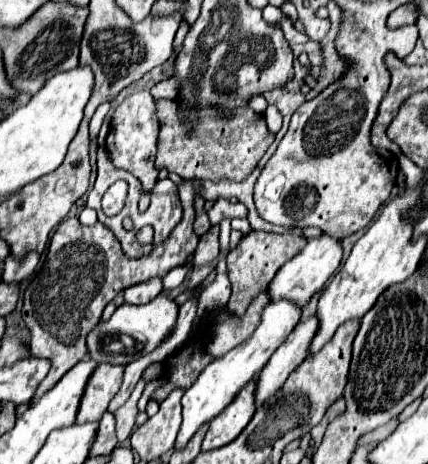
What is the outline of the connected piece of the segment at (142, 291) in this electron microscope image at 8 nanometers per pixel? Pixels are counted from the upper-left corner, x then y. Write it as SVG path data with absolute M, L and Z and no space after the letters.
M152 279L152 281L146 281L142 285L134 285L134 287L128 287L124 291L124 301L126 303L134 303L134 305L140 305L140 303L148 303L152 301L154 297L158 297L162 291L162 279Z

